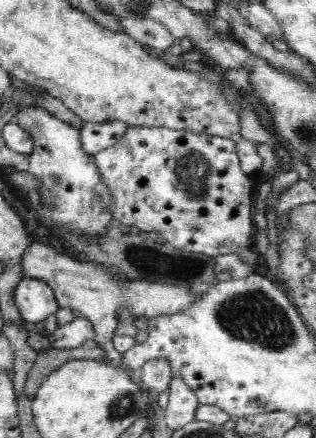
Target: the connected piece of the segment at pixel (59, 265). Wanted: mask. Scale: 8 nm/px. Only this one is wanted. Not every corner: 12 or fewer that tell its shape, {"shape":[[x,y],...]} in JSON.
{"shape":[[45,244],[22,257],[24,277],[84,314],[106,356],[119,309],[141,323],[202,299],[190,286],[133,280]]}

